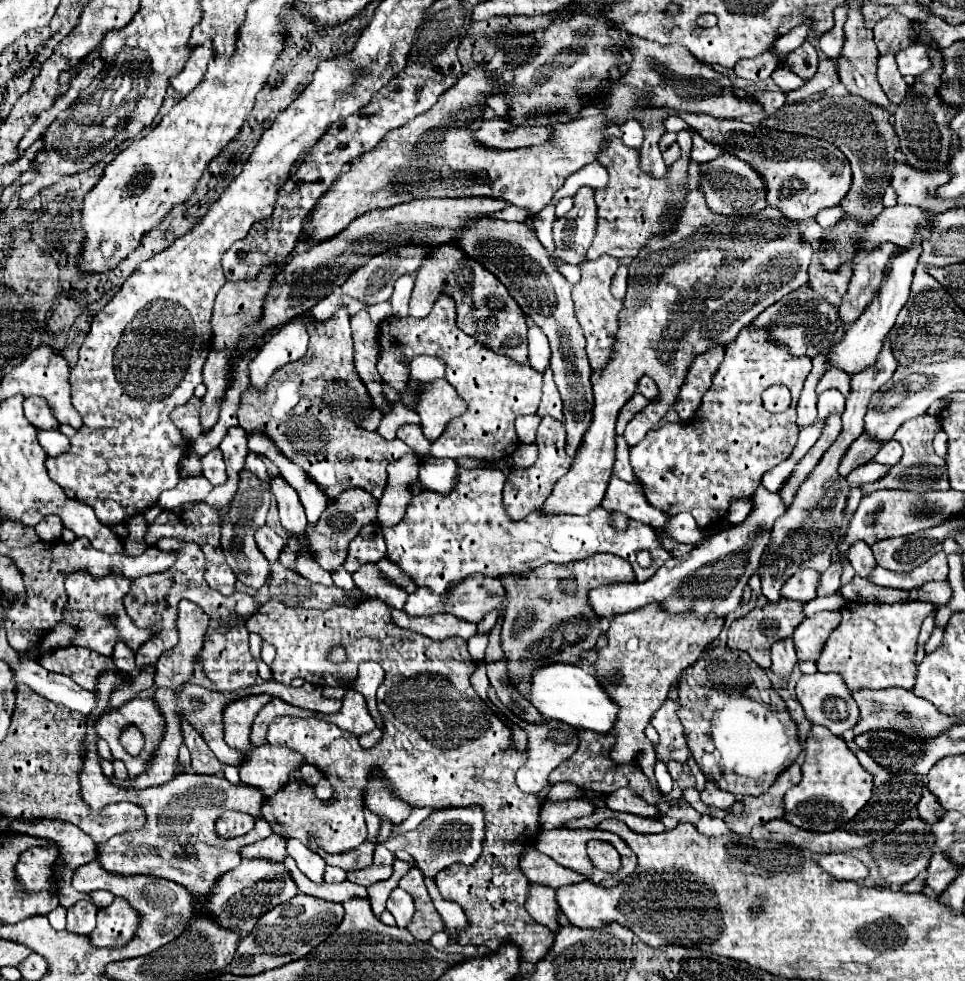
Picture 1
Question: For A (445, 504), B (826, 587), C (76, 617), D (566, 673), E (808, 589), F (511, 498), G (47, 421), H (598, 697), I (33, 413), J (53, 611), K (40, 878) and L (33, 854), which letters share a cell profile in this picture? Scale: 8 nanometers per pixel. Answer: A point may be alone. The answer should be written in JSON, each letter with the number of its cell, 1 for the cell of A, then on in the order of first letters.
{"A":1,"B":2,"C":3,"D":4,"E":5,"F":6,"G":7,"H":4,"I":7,"J":8,"K":9,"L":9}

